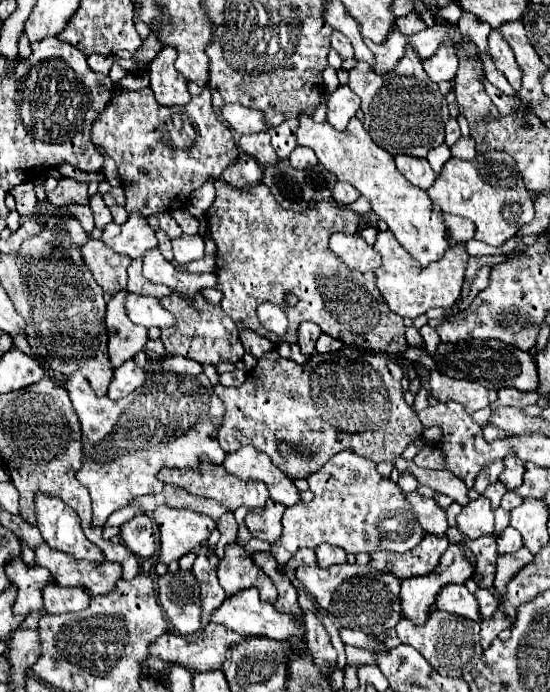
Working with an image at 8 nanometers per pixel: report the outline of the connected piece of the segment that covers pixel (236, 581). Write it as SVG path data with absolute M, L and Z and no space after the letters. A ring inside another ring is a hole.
M236 542L228 544L224 550L224 558L220 560L218 568L218 580L228 596L250 586L256 586L260 590L262 602L274 604L278 596L274 582L254 564L252 556Z

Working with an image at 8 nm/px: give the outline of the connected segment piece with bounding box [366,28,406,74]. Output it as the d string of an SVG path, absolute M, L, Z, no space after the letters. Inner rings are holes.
M394 28L384 44L374 44L374 42L366 40L366 46L374 54L374 72L386 74L386 72L394 70L394 64L398 64L402 60L402 54L406 50L406 36L402 36Z

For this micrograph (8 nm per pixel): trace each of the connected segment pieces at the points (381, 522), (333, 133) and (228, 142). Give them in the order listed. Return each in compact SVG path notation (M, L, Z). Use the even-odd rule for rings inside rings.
M352 450L332 456L320 472L310 474L306 480L314 492L314 500L286 508L282 517L282 536L270 550L278 564L286 564L300 548L316 548L324 542L344 548L350 554L370 554L376 550L406 552L418 546L426 536L426 530L418 526L414 508L406 502L400 486L390 478L380 476L374 462L354 454Z
M300 116L298 128L298 144L314 150L318 162L336 174L338 180L352 184L362 196L372 202L372 210L388 224L396 240L410 252L420 266L428 266L444 256L450 248L448 244L448 226L444 224L444 214L438 206L432 204L428 194L410 182L402 174L398 174L394 166L394 156L386 154L380 146L374 146L370 134L366 134L362 122L352 118L346 132L334 130L330 124L314 124L310 116Z
M190 82L188 90L194 92L190 104L186 106L160 106L154 100L150 88L142 88L136 92L122 90L118 96L110 100L110 104L94 120L92 142L100 146L106 152L106 156L110 156L116 162L128 212L142 212L144 216L152 216L152 214L172 212L176 208L182 208L196 188L200 188L208 180L220 178L226 166L238 162L240 150L236 148L230 128L212 110L210 88L200 88L198 84Z

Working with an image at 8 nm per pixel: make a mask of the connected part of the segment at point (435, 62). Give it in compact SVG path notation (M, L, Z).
M442 44L432 58L422 62L422 66L432 82L450 82L458 70L458 54L454 46Z

